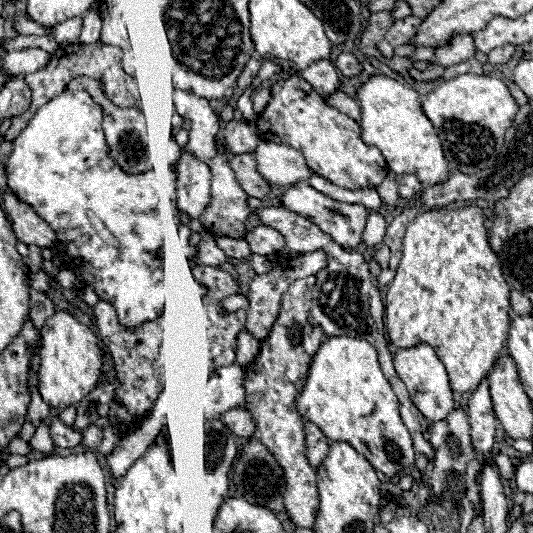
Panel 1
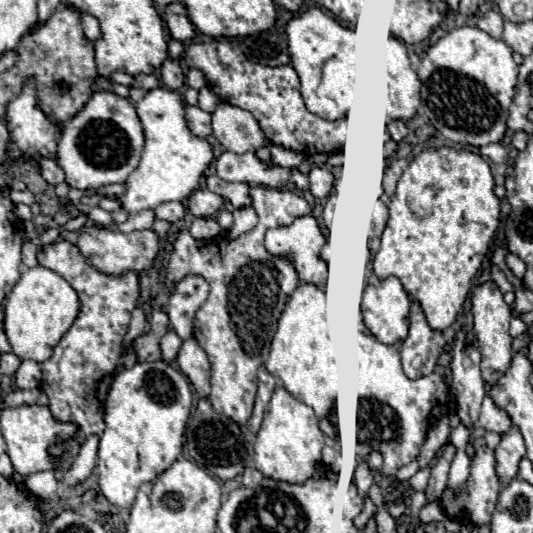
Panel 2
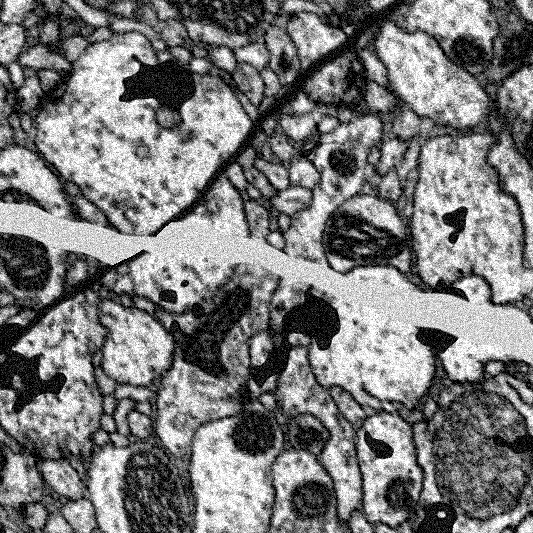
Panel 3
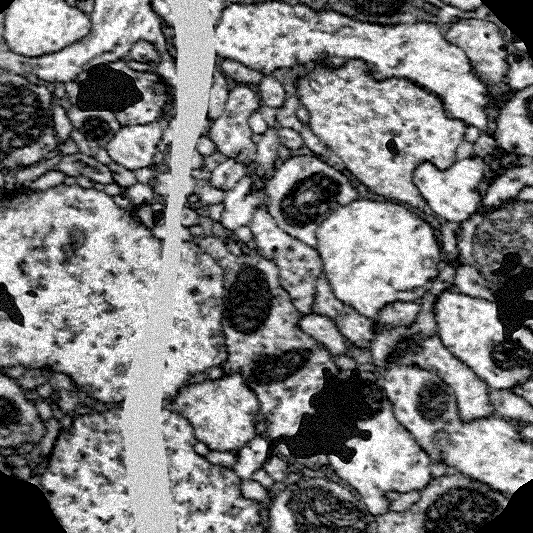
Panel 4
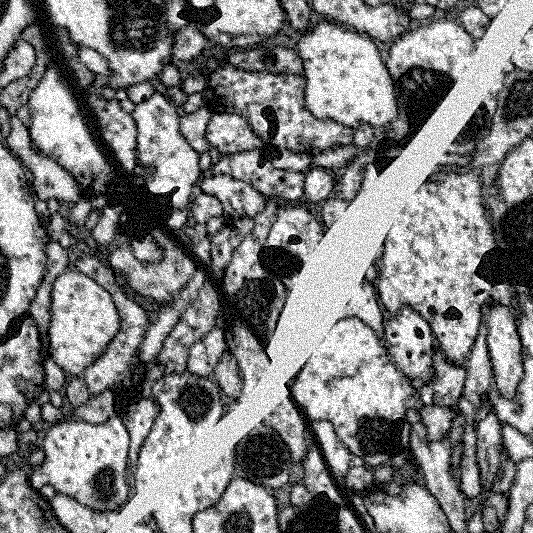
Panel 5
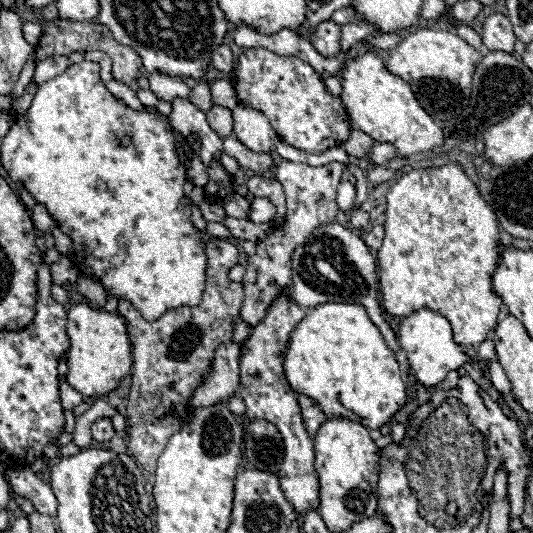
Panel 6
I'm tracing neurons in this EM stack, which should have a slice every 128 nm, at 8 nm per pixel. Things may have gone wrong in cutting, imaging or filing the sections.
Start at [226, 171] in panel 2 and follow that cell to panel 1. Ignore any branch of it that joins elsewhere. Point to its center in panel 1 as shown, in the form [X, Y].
[347, 224]

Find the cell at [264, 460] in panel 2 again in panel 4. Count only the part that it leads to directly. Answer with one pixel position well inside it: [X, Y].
[502, 352]

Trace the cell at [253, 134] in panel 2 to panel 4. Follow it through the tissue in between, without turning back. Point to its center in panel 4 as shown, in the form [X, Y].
[134, 147]

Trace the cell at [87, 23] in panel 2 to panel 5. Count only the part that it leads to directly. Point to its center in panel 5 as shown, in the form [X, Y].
[94, 61]

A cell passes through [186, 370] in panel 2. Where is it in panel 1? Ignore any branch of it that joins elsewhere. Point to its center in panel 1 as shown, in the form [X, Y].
[238, 419]

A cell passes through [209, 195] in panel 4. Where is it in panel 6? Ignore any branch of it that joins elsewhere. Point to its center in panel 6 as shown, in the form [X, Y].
[236, 207]

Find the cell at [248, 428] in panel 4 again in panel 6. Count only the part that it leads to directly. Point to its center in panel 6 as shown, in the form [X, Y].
[100, 354]

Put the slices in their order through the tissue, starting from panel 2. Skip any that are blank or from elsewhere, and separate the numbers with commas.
2, 5, 1, 6, 3, 4

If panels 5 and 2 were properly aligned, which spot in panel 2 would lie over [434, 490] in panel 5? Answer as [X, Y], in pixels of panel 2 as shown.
[419, 473]

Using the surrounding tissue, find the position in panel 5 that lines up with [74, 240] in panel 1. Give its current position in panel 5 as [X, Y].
[91, 195]

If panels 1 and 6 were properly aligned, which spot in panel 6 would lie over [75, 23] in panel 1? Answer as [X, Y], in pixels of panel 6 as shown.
[54, 12]

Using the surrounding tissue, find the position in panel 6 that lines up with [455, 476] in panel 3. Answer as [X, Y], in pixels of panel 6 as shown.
[421, 492]

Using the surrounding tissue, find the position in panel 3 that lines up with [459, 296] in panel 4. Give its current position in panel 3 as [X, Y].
[405, 435]

